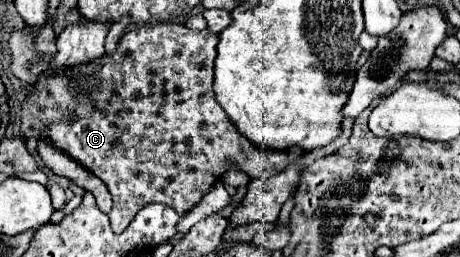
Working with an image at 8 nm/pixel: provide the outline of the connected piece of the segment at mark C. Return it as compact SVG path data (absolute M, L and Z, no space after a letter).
M161 23L161 25L155 25L155 27L141 27L137 31L129 31L119 41L117 51L113 55L103 55L95 63L87 63L83 67L69 67L69 69L61 71L59 75L51 75L51 77L41 75L37 79L37 85L27 95L27 99L23 103L21 133L27 139L29 137L39 137L41 133L47 133L49 139L51 139L51 143L55 147L59 147L61 151L65 151L67 155L71 155L73 159L77 159L83 167L87 167L89 171L93 171L107 185L107 189L109 189L109 193L113 197L113 207L109 211L113 233L123 233L125 227L135 219L135 215L139 213L139 209L143 205L149 205L149 203L169 205L169 207L173 207L183 217L223 177L223 173L227 171L227 163L231 167L239 167L251 179L269 179L269 177L275 177L279 171L283 171L287 167L287 153L285 151L271 151L271 153L261 151L249 139L245 139L243 135L239 135L237 127L233 127L233 123L227 117L227 113L219 107L219 103L215 99L215 93L213 93L213 63L215 63L215 55L217 55L217 43L219 43L219 35L213 33L213 31L209 31L209 29L205 29L205 31L193 31L193 29L185 27L185 25L171 25L171 23Z

